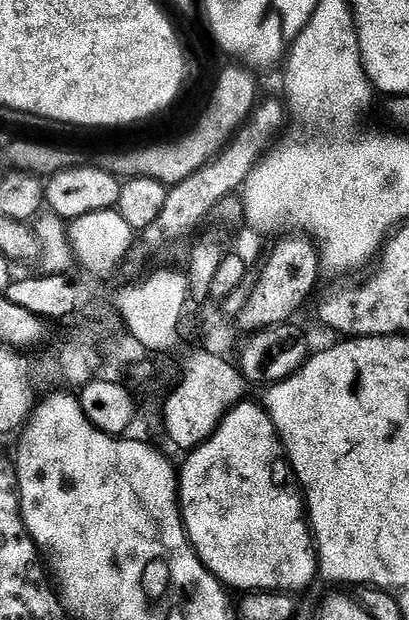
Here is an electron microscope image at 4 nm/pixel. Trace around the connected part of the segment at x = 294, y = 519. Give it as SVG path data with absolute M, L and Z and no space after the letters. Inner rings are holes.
M248 401L238 402L222 419L211 437L185 455L186 463L180 466L178 478L178 501L182 511L182 525L185 526L186 536L194 547L194 553L202 561L202 565L227 587L235 586L236 589L242 590L241 592L295 592L294 590L302 590L305 586L312 585L314 577L317 579L320 574L316 546L312 541L312 531L308 521L308 510L304 505L304 498L299 487L292 481L290 463L282 448L282 439L278 437L278 431L274 429L273 420L259 403L257 406L256 403Z

